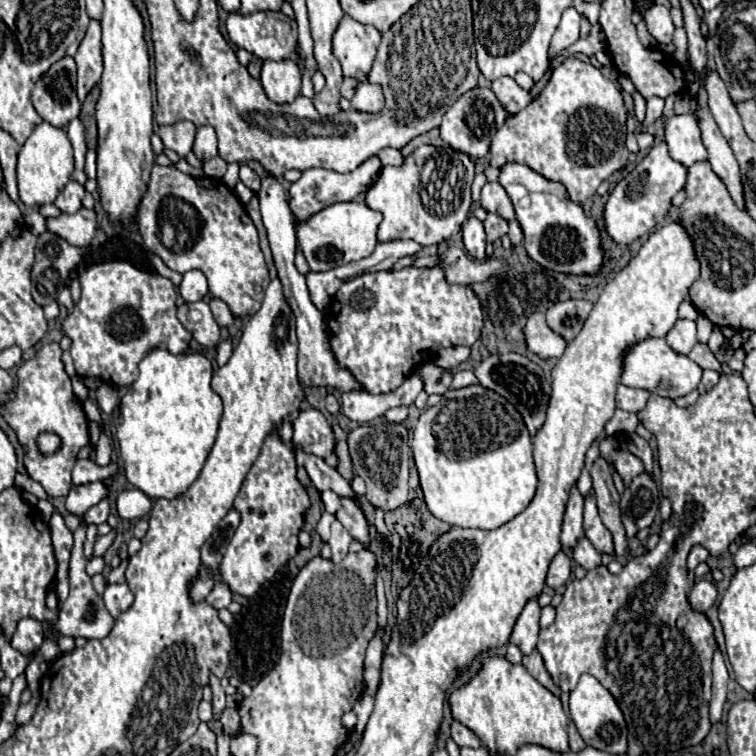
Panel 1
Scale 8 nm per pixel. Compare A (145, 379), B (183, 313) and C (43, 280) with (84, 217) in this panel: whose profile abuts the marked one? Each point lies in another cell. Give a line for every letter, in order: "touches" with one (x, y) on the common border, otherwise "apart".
A: apart
B: apart
C: touches (64, 239)

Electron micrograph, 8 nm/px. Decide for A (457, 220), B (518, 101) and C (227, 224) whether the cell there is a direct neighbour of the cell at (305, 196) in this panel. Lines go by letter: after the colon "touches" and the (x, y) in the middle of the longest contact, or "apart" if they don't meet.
A: touches (375, 180)
B: apart
C: apart

